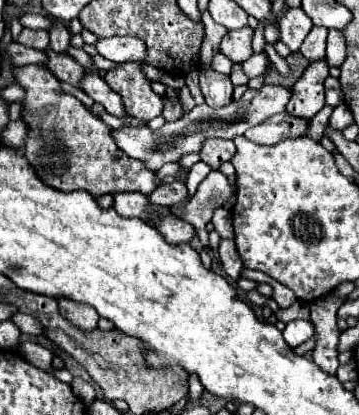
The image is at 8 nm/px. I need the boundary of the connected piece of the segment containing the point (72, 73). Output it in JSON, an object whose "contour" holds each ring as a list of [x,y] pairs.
{"contour":[[[50,47],[46,49],[48,55],[48,69],[64,83],[70,83],[74,87],[80,85],[82,79],[82,65],[78,65],[78,61],[74,61],[68,53],[56,53]]]}

